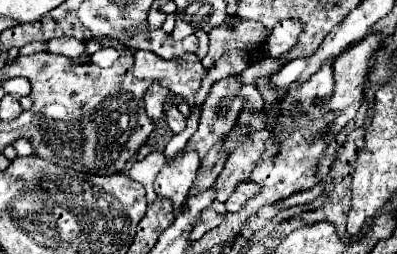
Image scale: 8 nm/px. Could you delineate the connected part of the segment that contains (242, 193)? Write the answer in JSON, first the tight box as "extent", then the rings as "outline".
{"extent":[225,182,255,212],"outline":[[[251,182],[243,184],[243,186],[235,186],[237,190],[233,190],[233,194],[229,196],[229,200],[225,202],[227,212],[237,212],[241,210],[241,206],[251,198],[251,194],[255,194],[255,186],[251,186]]]}

